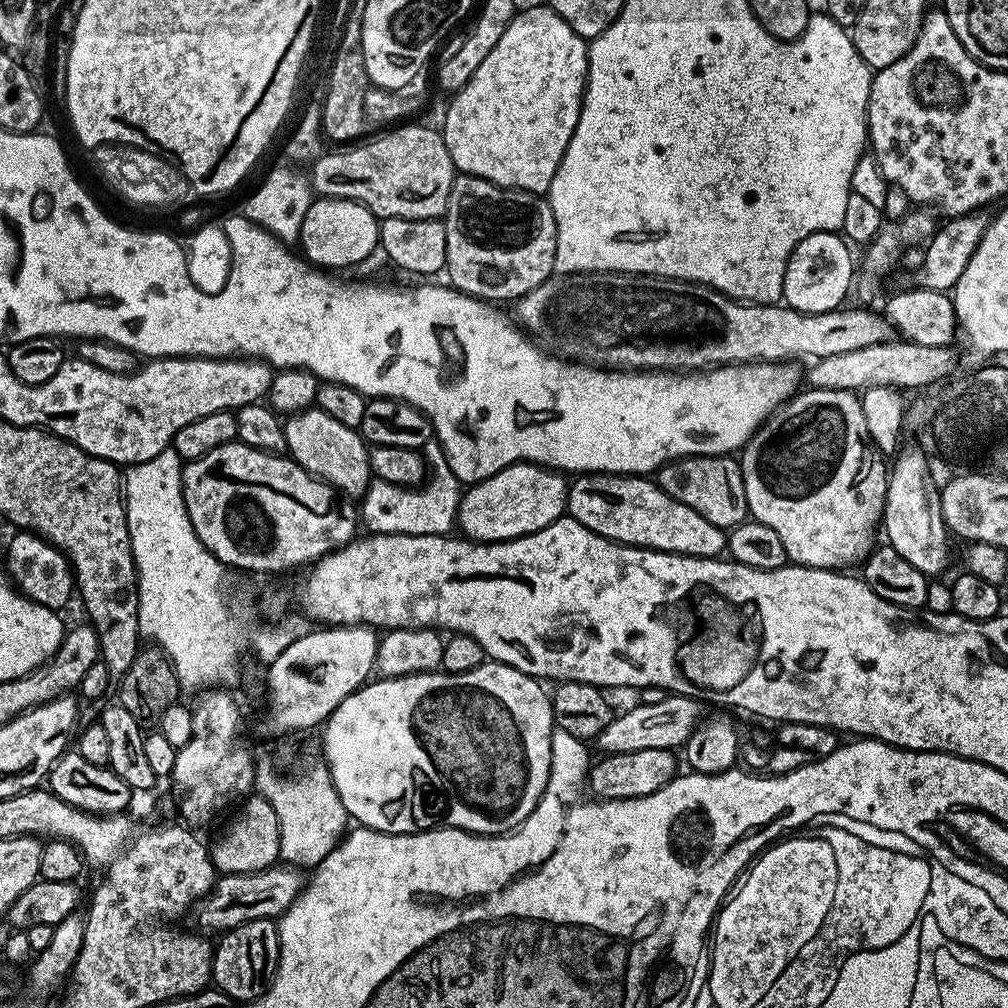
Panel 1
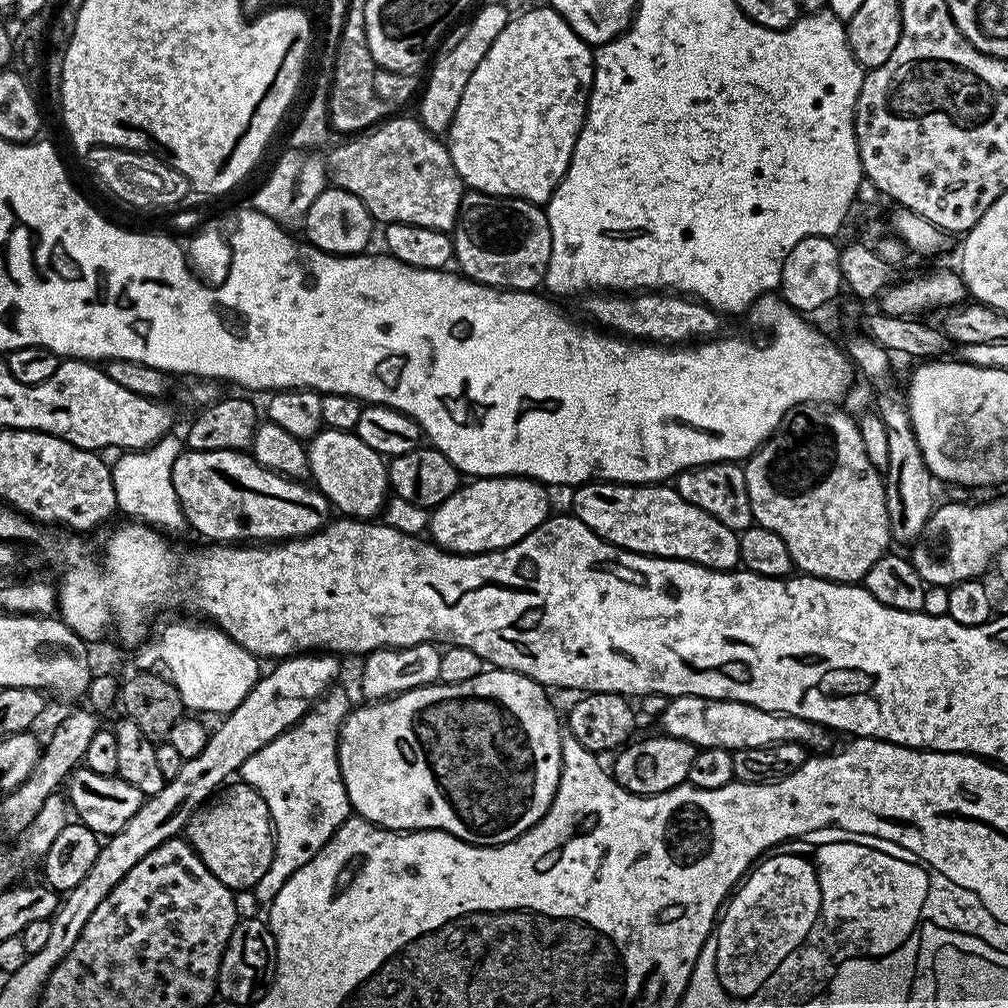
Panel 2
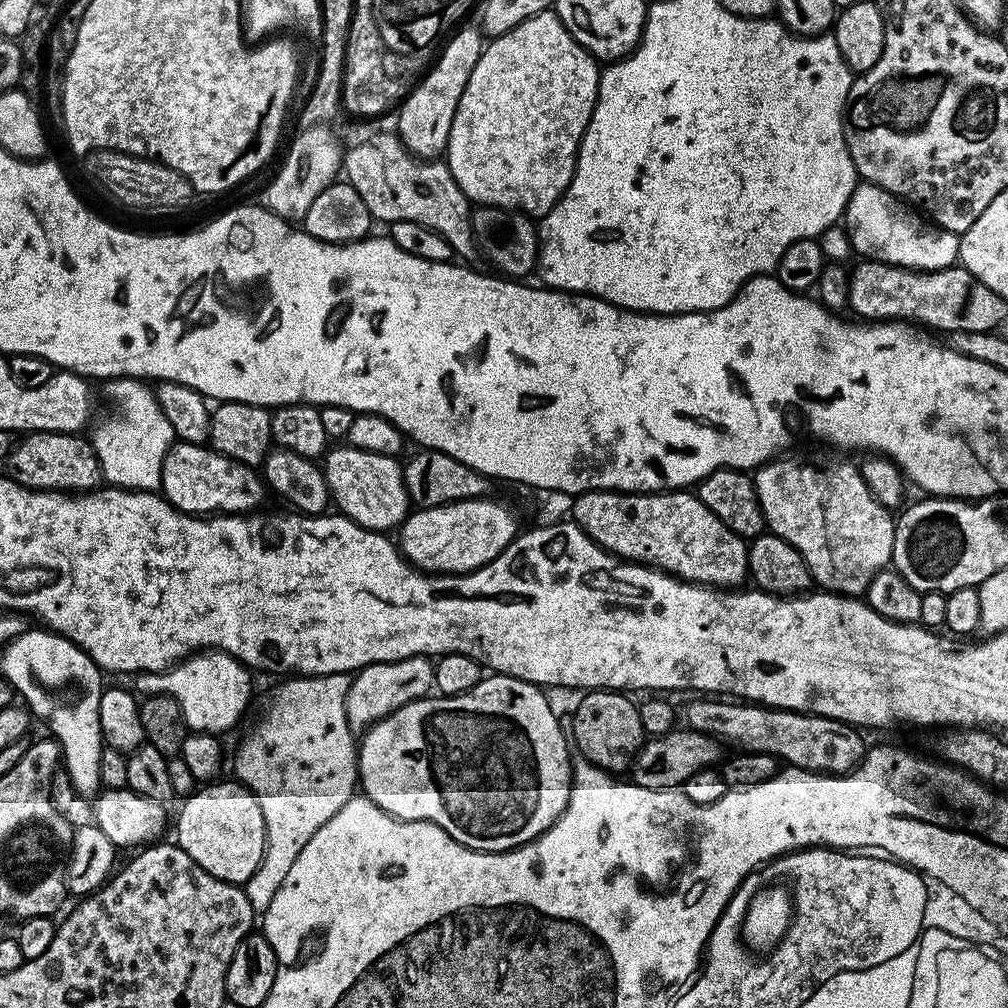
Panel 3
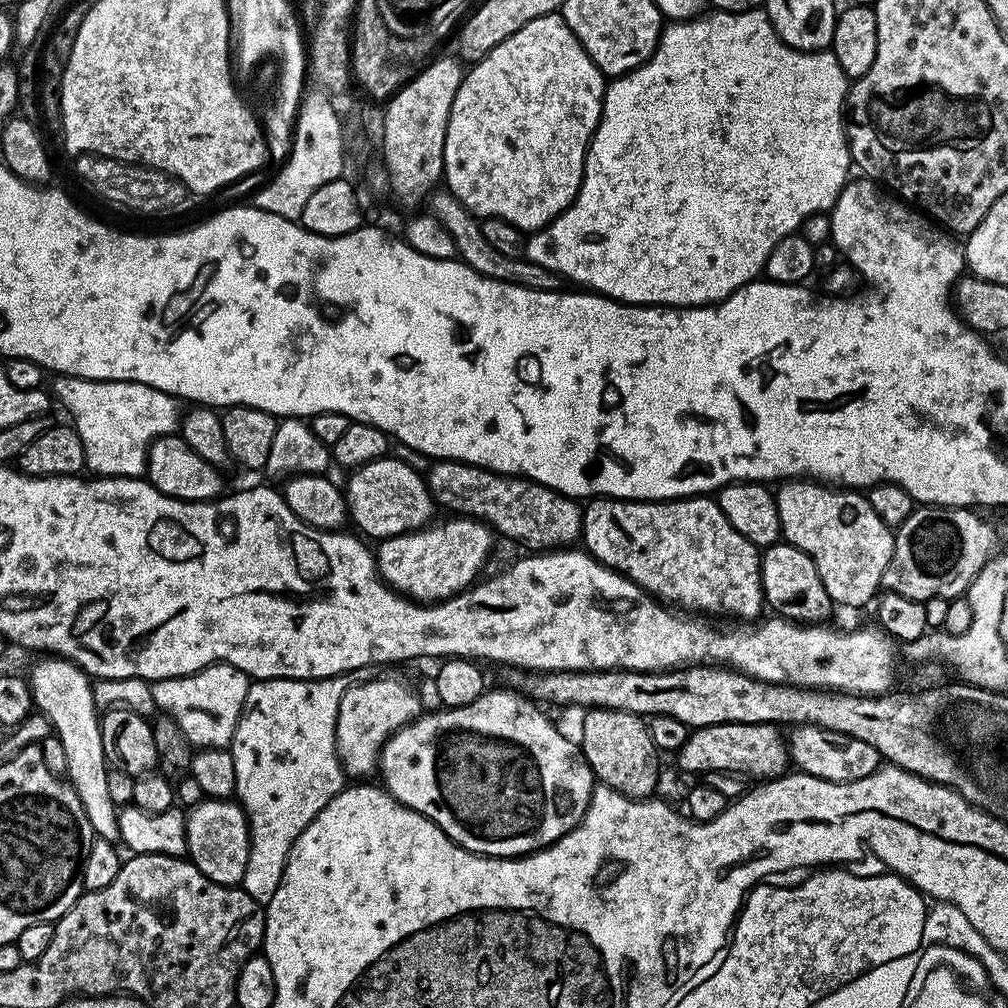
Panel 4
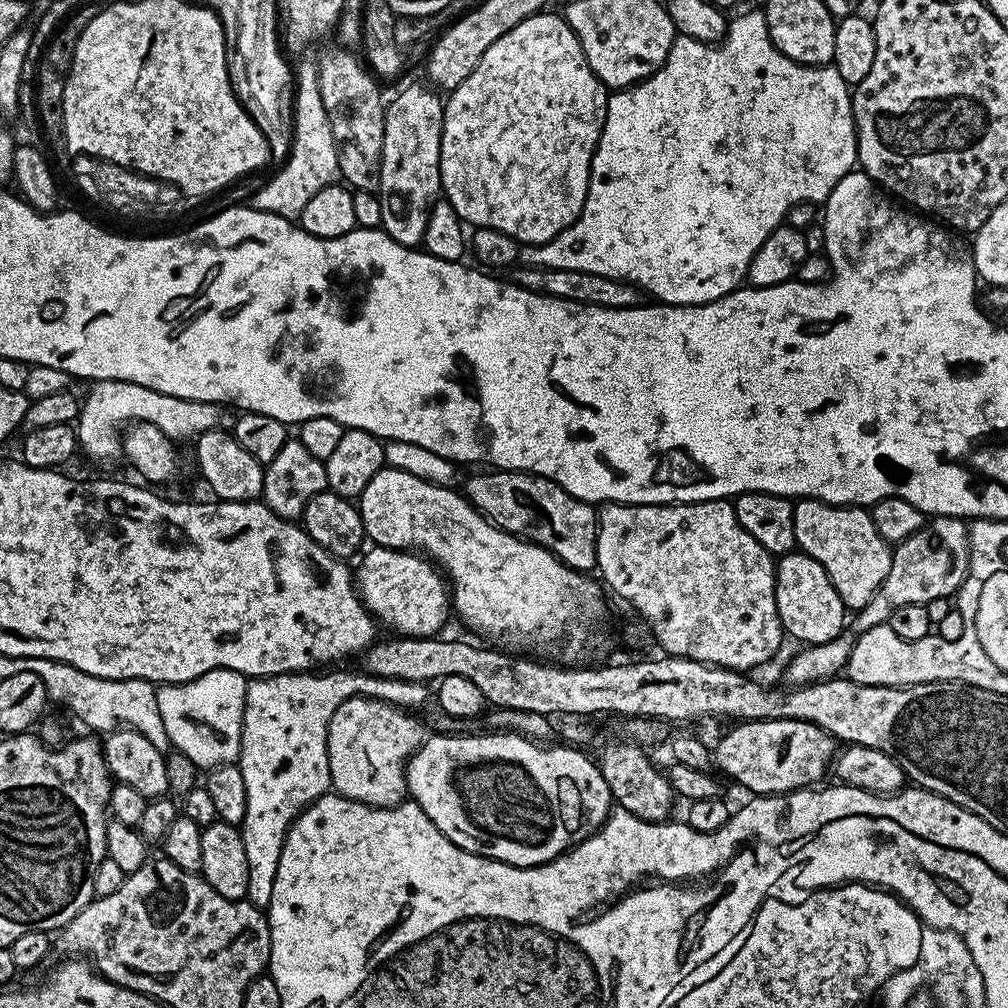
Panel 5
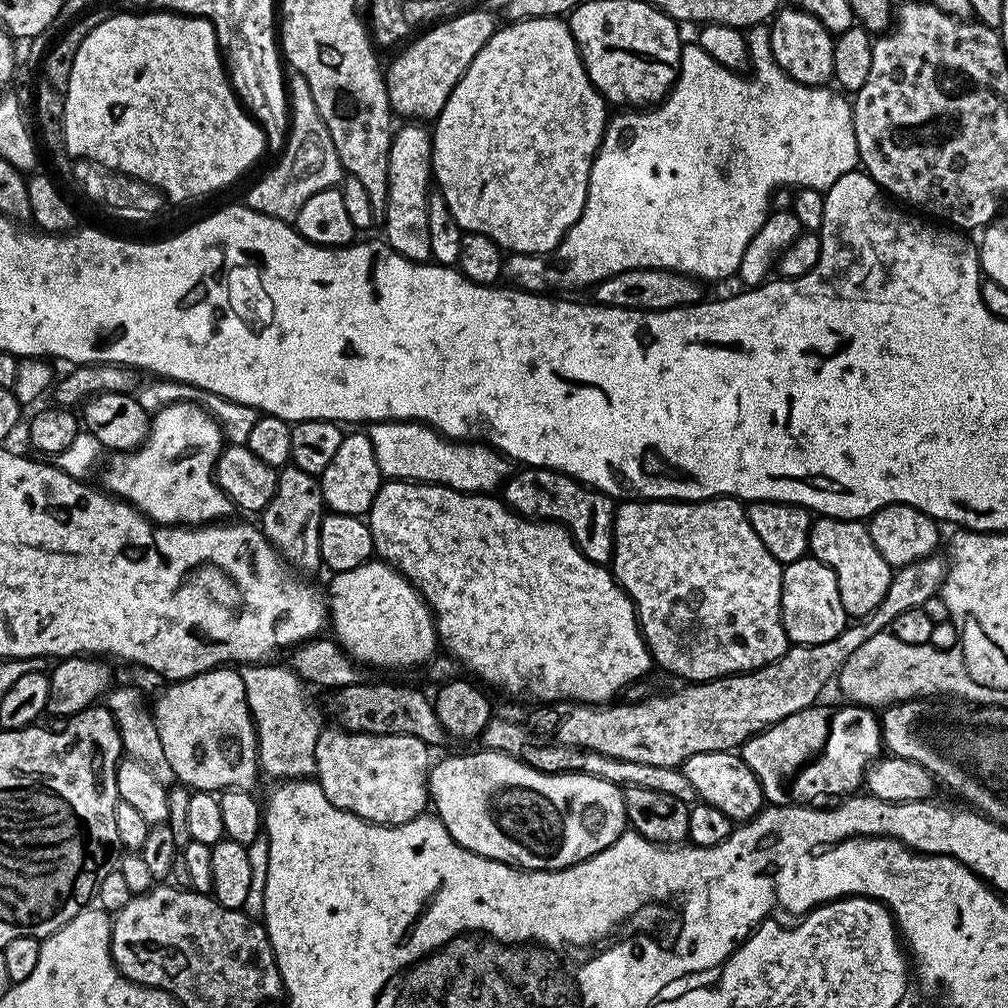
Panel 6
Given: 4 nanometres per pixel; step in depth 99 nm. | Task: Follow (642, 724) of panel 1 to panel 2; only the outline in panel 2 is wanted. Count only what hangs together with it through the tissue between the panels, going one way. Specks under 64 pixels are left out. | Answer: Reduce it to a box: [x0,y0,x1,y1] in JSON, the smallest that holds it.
[658,695,833,754]

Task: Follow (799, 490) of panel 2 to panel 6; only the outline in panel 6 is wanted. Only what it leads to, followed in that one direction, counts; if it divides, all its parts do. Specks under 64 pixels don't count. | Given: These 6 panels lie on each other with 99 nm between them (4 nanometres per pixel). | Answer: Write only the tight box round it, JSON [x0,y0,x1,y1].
[809,519,894,618]

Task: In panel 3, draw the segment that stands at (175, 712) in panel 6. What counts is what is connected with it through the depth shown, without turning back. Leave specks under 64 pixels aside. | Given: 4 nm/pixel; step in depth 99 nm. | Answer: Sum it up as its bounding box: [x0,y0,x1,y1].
[131,650,253,734]

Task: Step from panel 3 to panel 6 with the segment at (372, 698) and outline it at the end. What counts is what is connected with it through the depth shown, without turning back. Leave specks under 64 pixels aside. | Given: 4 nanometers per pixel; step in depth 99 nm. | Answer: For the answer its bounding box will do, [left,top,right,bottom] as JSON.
[314,727,434,824]

